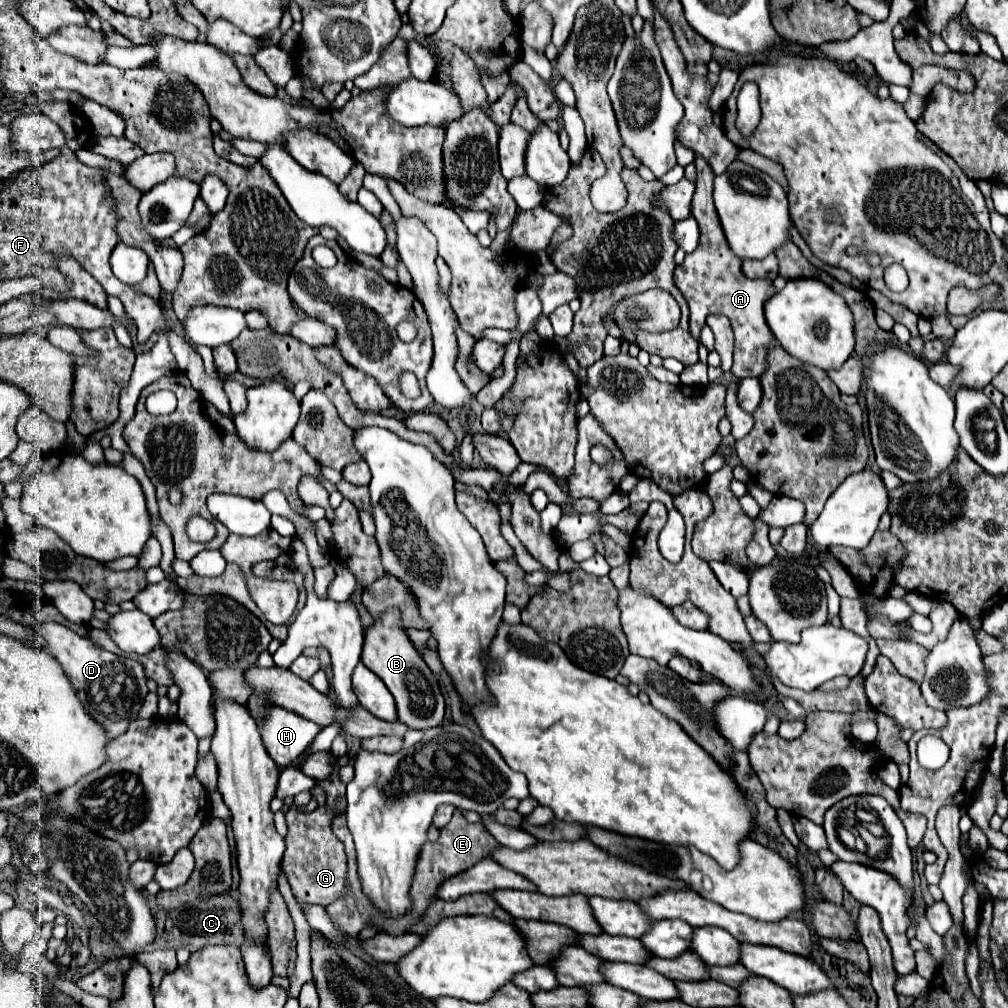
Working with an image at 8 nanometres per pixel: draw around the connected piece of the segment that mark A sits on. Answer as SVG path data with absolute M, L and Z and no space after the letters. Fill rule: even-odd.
M695 157L695 165L697 165L697 189L695 189L695 197L693 197L693 217L699 223L701 243L675 269L675 285L689 303L691 335L695 339L699 339L699 333L701 333L701 327L703 327L707 315L711 315L711 313L725 315L731 321L731 327L735 333L735 363L733 363L731 373L739 379L759 377L765 371L767 349L773 343L777 343L769 331L769 325L765 323L765 317L763 317L763 303L775 291L771 287L771 281L747 279L741 273L741 259L737 259L733 255L733 251L727 247L727 239L725 239L723 229L719 227L719 219L715 215L715 207L713 207L713 199L711 199L715 175L711 173L711 167L701 157Z

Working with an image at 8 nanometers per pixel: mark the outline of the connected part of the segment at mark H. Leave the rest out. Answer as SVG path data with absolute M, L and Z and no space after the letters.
M281 707L267 709L265 715L257 719L257 727L269 757L279 767L291 765L321 731L317 723Z

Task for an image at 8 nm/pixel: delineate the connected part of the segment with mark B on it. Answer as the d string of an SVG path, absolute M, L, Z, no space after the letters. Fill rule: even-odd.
M399 609L387 611L377 623L373 623L373 627L367 629L361 661L387 685L387 689L395 697L397 715L401 723L405 723L409 729L421 731L441 725L445 715L445 701L437 677L423 663L421 655L405 635L405 629L399 627Z

